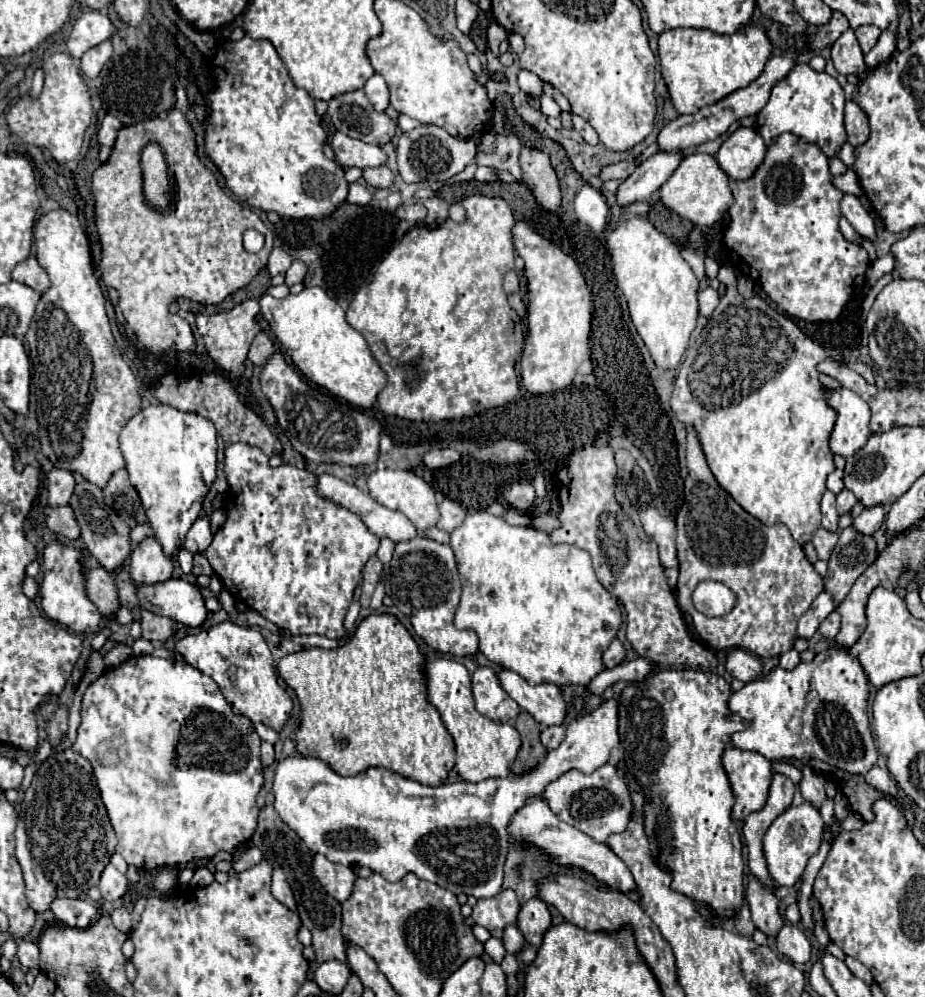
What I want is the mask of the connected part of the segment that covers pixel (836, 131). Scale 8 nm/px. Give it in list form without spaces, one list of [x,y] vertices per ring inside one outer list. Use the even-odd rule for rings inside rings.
[[[796,64],[786,80],[772,90],[770,102],[756,116],[756,130],[766,146],[772,146],[784,132],[796,134],[808,144],[816,144],[828,158],[836,158],[846,142],[844,130],[844,92],[826,72],[816,72],[808,64]]]

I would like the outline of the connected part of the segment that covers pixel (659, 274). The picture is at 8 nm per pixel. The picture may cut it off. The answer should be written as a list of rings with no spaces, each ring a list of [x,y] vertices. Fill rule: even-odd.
[[[630,218],[608,236],[614,278],[622,288],[632,324],[642,336],[658,368],[680,366],[690,334],[698,324],[698,278],[680,256],[678,246],[660,234],[646,218]]]

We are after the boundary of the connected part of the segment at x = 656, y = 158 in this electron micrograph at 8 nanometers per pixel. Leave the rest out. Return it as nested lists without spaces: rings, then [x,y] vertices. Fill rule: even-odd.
[[[682,150],[656,152],[654,156],[646,158],[636,168],[636,172],[620,184],[620,188],[616,192],[618,204],[628,206],[638,200],[648,200],[674,174],[674,170],[680,166],[682,158],[684,158]]]

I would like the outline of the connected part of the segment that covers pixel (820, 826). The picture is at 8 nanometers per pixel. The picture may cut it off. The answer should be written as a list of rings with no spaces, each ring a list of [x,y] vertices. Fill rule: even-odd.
[[[804,802],[800,806],[790,806],[784,814],[780,814],[772,826],[768,828],[764,836],[764,856],[766,862],[770,862],[770,876],[780,886],[794,886],[802,880],[802,874],[806,870],[808,858],[814,856],[822,844],[824,836],[824,820],[820,816],[820,810],[812,806],[810,802]]]

